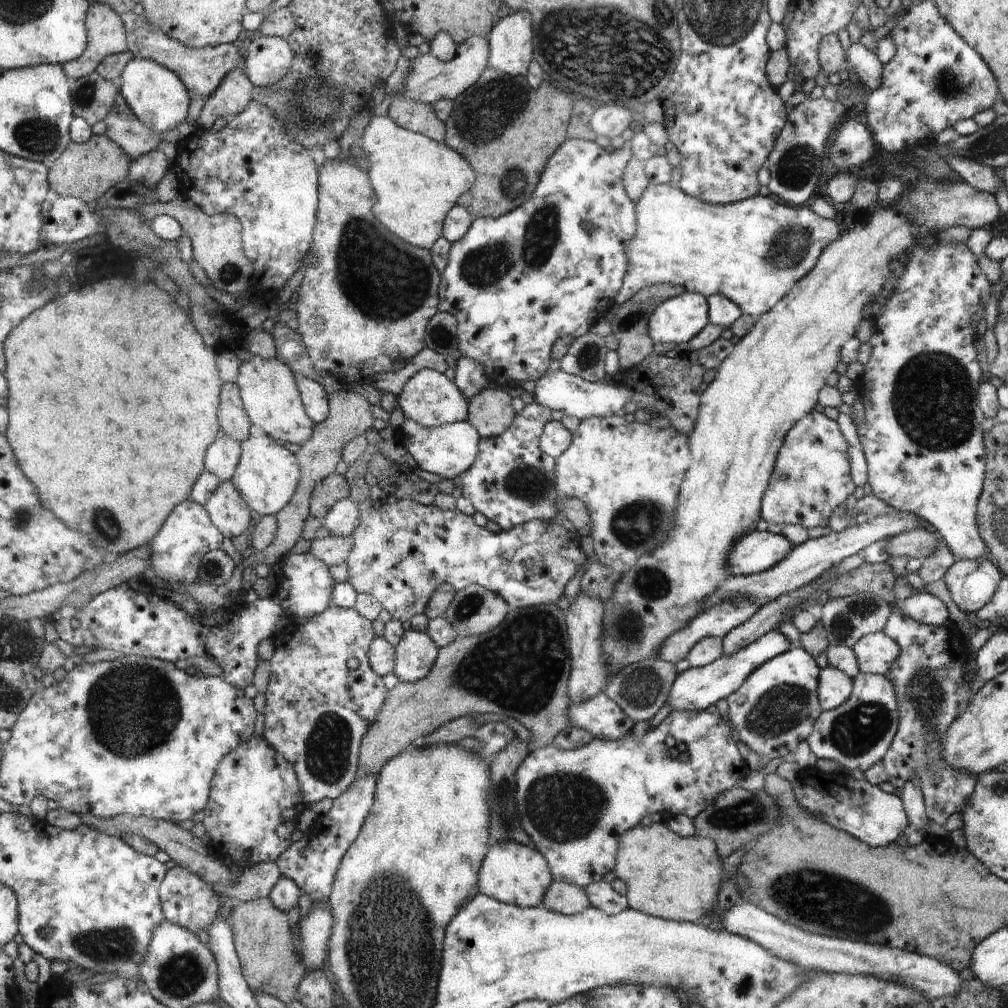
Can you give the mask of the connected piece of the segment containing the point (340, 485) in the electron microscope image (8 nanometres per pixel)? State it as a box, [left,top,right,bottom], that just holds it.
[312,473,349,522]

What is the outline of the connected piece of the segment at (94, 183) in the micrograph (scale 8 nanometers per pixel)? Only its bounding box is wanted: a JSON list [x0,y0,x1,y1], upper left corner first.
[51,134,133,202]

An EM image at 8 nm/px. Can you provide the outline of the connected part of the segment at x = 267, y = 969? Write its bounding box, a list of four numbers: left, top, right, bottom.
[230,898,308,1004]

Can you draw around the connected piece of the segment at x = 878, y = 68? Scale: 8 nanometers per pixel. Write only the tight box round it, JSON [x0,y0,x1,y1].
[847,44,883,90]

